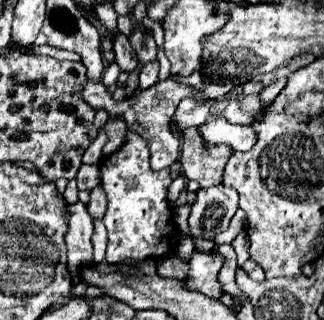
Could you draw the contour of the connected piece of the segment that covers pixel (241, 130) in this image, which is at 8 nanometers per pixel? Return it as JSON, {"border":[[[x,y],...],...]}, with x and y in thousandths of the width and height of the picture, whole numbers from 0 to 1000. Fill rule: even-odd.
{"border":[[[685,359],[648,366],[630,391],[611,397],[617,428],[636,459],[704,453],[728,472],[765,472],[790,447],[790,416],[772,391],[728,391],[691,372]]]}

